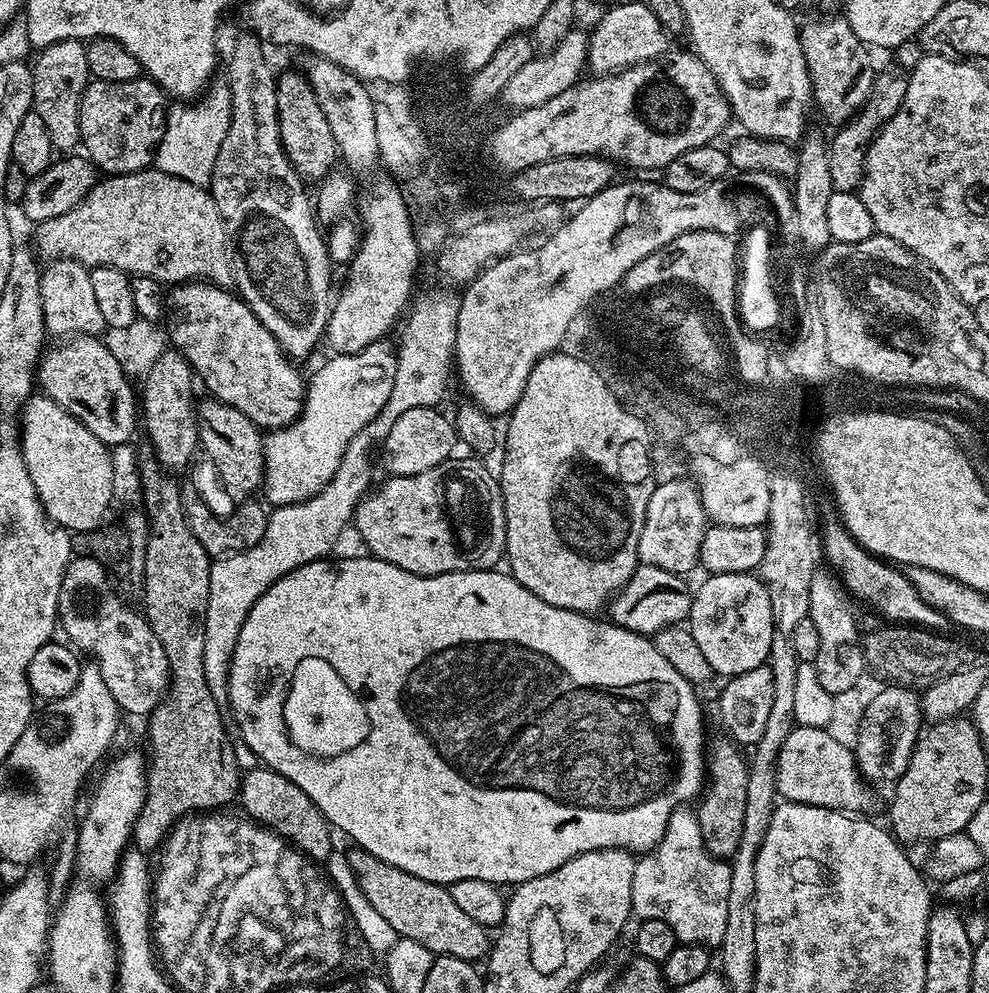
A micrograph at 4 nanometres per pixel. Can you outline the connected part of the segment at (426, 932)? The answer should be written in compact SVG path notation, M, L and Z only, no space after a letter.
M363 850L349 851L347 858L358 878L362 894L366 894L374 910L378 910L378 914L382 914L382 918L394 926L397 937L413 939L436 956L453 956L473 962L483 961L487 957L490 951L489 929L474 922L454 902L445 885L406 874L406 870L398 870L398 866L390 866L390 862L382 862L382 858Z

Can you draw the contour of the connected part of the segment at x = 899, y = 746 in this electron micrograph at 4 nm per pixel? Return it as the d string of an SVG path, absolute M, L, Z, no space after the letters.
M884 686L884 689L864 708L860 729L856 732L856 764L869 785L888 784L900 779L910 766L910 758L922 735L920 696L908 686Z

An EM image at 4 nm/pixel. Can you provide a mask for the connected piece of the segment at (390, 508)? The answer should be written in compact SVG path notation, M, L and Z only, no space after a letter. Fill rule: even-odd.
M449 459L443 464L413 476L392 476L380 489L369 491L360 501L354 517L354 528L360 531L369 553L410 574L441 576L451 572L492 570L505 559L506 510L499 479L479 459Z

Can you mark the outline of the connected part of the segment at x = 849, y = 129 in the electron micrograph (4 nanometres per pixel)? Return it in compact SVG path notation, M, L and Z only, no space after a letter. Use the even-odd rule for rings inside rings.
M877 71L872 77L872 92L868 101L861 106L859 112L852 119L835 129L836 132L828 140L828 157L830 158L830 182L837 192L856 192L864 177L866 166L866 154L872 139L875 138L880 127L894 114L898 114L898 106L902 106L902 98L906 94L908 77L903 71L880 72Z

